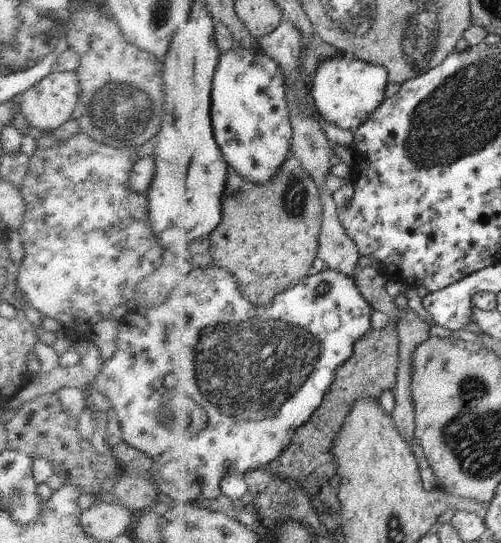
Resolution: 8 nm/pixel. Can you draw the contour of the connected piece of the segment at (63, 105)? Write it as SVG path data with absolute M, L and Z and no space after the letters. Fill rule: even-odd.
M51 71L43 80L34 84L29 90L21 94L21 112L33 128L39 128L41 132L51 133L62 124L71 119L73 109L80 100L80 84L78 74L75 71L57 72Z

